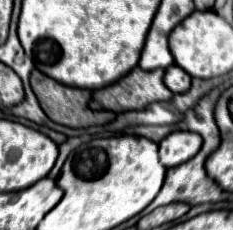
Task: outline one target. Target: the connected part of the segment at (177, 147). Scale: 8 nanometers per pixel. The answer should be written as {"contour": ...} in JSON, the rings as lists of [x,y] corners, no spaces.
{"contour":[[[174,131],[160,141],[160,161],[162,165],[176,167],[192,159],[202,147],[202,137],[190,131]]]}

